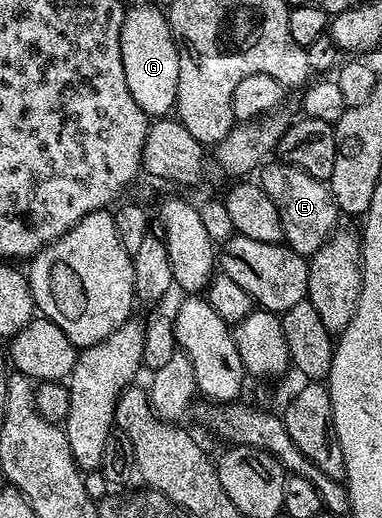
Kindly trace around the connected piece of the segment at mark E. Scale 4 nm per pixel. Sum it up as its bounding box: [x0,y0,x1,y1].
[261,159,341,259]

